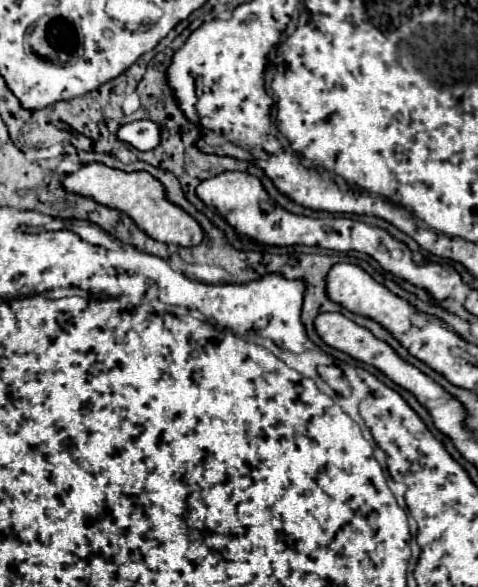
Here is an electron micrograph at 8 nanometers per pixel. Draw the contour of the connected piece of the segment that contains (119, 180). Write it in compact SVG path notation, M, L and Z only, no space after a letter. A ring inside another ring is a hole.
M90 163L90 165L80 167L76 173L66 175L60 183L68 193L84 195L88 199L96 199L96 203L100 205L112 207L116 211L124 211L148 237L160 243L178 245L178 247L194 247L204 239L202 227L180 207L168 203L164 197L162 183L146 171L126 173L126 171L110 169L102 163Z

